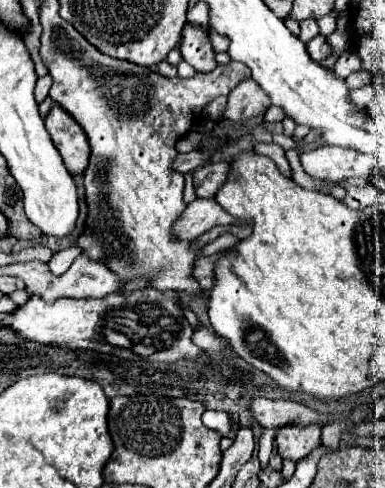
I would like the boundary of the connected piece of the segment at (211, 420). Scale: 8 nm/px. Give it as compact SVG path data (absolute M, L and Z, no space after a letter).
M206 410L202 414L201 419L207 428L219 432L224 437L232 430L229 414L226 412L221 412L220 410Z

